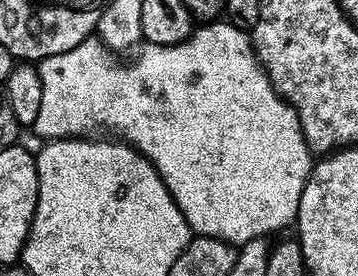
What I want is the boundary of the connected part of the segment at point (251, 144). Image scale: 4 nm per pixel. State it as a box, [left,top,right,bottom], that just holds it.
[33,19,313,247]

